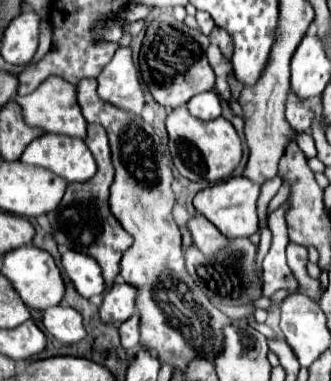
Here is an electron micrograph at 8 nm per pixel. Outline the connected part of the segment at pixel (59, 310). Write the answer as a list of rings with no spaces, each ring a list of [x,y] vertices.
[[[57,305],[43,313],[45,329],[61,343],[79,343],[85,337],[85,327],[81,313],[69,305]]]

